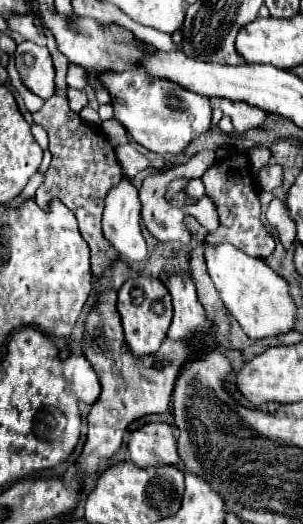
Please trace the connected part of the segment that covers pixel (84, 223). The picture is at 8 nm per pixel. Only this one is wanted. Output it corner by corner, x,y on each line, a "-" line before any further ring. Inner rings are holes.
53,98
45,102
45,106
33,114
33,120
49,134
49,152
53,154
51,166
45,172
45,180
37,188
35,202
47,210
51,200
59,198
75,214
79,232
91,248
91,274
93,278
101,278
111,268
111,264
119,260
119,252
105,240
101,232
101,214
107,190
111,190
111,186
123,178
121,166
115,158
115,148
109,144
107,136
101,134
101,130
81,122
79,114
67,106
65,98

